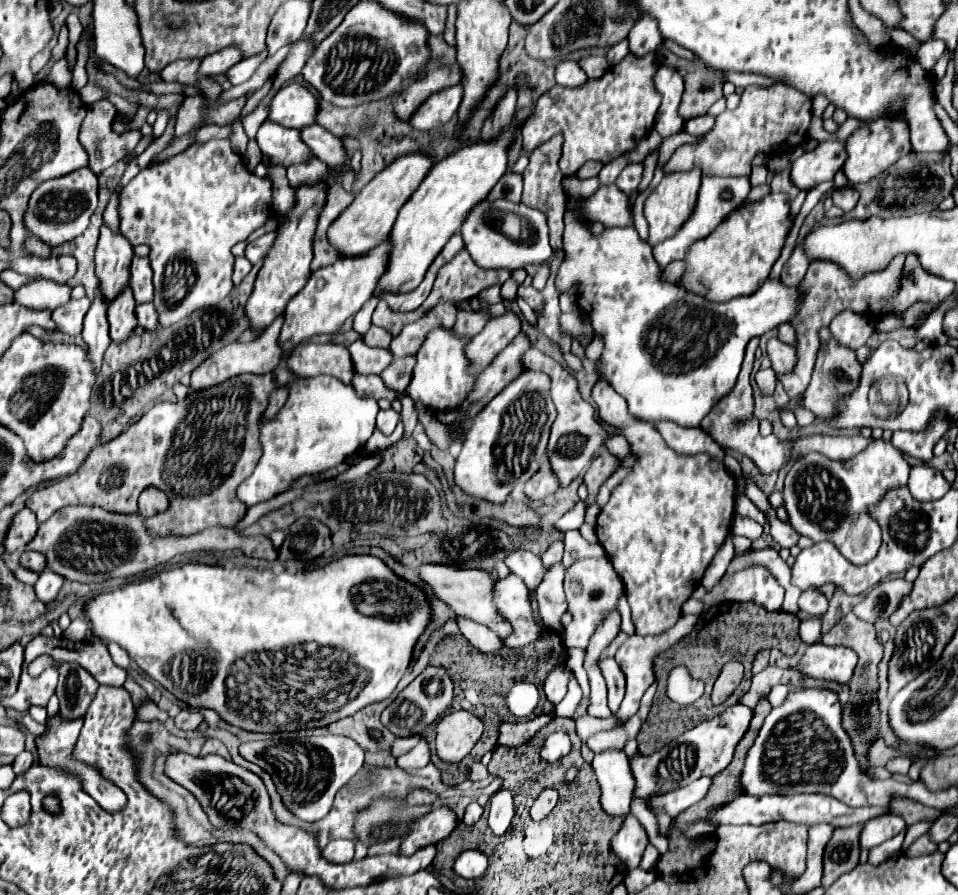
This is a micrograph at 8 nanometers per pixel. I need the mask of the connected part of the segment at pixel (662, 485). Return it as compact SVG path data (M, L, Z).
M606 382L592 390L598 416L630 444L636 464L614 488L596 520L596 536L616 574L622 578L632 608L636 634L660 634L680 618L680 606L690 598L710 560L730 534L736 502L736 478L708 454L680 456L664 446L660 432L628 414L624 398Z

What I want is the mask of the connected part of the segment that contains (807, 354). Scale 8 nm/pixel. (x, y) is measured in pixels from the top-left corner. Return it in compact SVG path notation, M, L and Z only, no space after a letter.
M898 254L896 258L892 258L892 262L884 270L866 274L860 280L852 280L834 262L824 262L824 260L812 260L810 262L806 278L800 284L800 286L804 286L804 290L808 290L808 298L804 298L804 306L802 306L800 314L792 320L792 326L794 326L796 336L798 336L798 348L796 348L798 364L796 364L796 370L792 374L778 376L778 380L784 384L784 390L786 390L786 394L790 398L802 394L806 390L808 382L810 382L814 360L816 360L816 352L820 348L818 330L824 328L824 326L828 326L830 320L838 312L842 312L844 308L848 308L848 306L850 306L850 310L854 310L858 314L864 314L864 316L870 316L872 312L874 312L874 316L882 314L886 310L886 298L892 296L892 294L896 294L896 286L898 286L898 280L900 280L900 270L902 270L902 264L904 264L904 258L906 256Z

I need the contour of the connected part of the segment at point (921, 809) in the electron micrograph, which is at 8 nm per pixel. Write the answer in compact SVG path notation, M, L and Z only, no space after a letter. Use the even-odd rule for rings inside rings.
M896 796L892 798L890 802L890 812L892 814L898 814L906 820L906 824L916 824L920 820L936 820L942 812L936 810L936 808L928 808L928 806L922 806L920 802L912 802L908 798L902 798L902 796Z

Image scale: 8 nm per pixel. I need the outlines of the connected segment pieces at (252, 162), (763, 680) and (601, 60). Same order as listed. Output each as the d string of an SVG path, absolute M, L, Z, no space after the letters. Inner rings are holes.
M249 139L245 157L247 158L247 166L250 170L253 170L260 163L262 152L255 139Z
M770 670L756 674L756 676L752 678L750 690L740 698L740 702L746 704L746 706L750 706L750 708L754 708L762 698L766 698L766 696L770 694L772 684L774 684L774 678L772 678L772 672L770 672Z
M586 55L579 61L579 65L589 78L600 78L609 68L606 57Z

